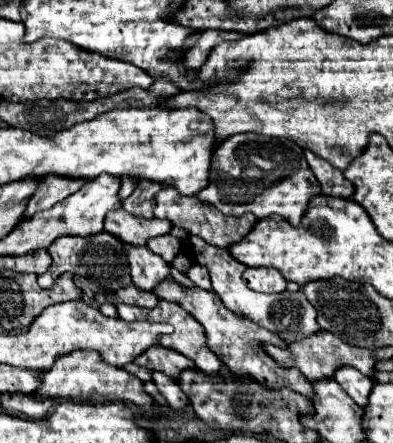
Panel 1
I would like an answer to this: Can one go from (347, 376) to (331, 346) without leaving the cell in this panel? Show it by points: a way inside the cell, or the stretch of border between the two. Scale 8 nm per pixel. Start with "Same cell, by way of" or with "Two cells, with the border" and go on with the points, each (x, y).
Two cells, with the border (333, 379), (335, 372), (340, 370), (340, 367), (350, 366), (355, 367), (362, 375), (374, 381)

